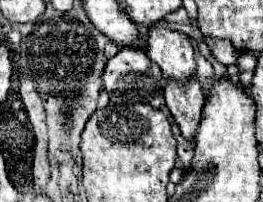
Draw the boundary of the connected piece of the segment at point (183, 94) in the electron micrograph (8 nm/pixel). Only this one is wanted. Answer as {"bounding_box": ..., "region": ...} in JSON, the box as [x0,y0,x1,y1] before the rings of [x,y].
{"bounding_box":[164,79,206,139],"region":[[[192,79],[186,87],[182,87],[182,83],[166,83],[164,97],[174,121],[180,127],[182,137],[192,139],[202,115],[202,103],[206,103],[200,81]]]}

